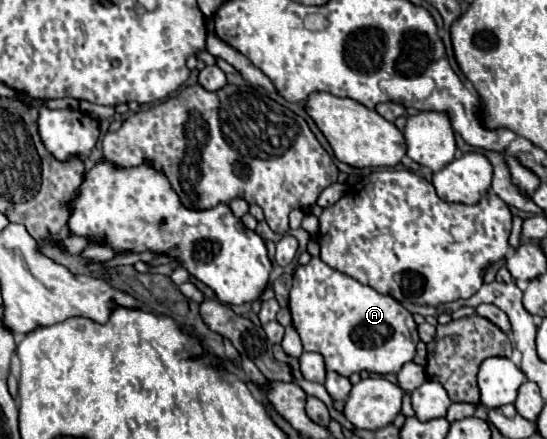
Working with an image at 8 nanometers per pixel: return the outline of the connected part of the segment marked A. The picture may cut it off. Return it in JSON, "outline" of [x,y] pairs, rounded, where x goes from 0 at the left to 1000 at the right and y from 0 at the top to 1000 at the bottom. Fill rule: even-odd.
{"outline":[[[569,588],[561,606],[547,606],[536,624],[536,651],[528,670],[528,706],[536,743],[550,765],[558,802],[583,802],[594,820],[594,838],[623,856],[642,856],[645,847],[682,847],[682,852],[722,852],[740,825],[759,811],[759,788],[766,779],[762,738],[748,706],[740,706],[715,674],[693,670],[689,661],[601,610],[583,588]]]}

